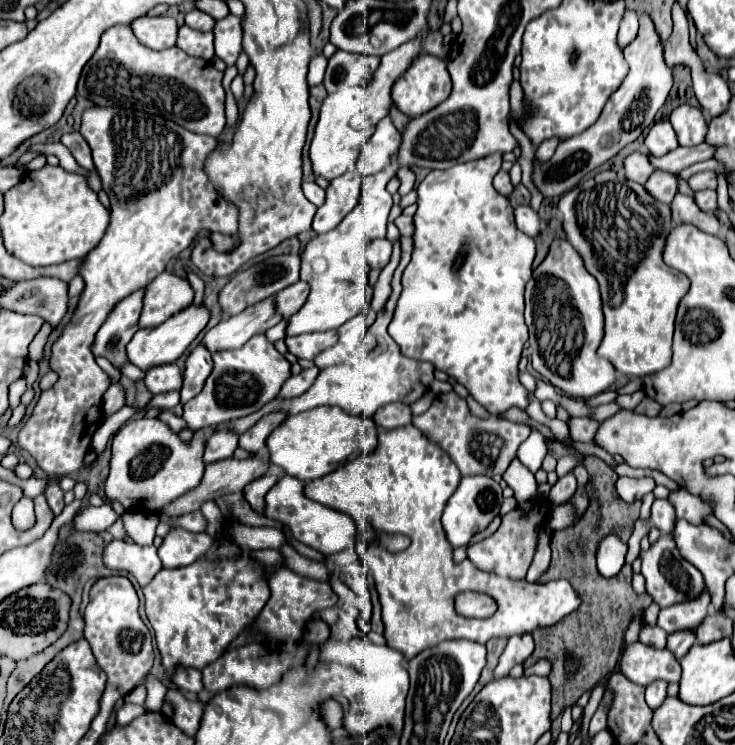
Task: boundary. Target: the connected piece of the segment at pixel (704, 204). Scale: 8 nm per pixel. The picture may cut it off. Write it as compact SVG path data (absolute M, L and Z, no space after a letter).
M700 190L696 192L696 204L704 210L704 212L716 212L718 204L716 204L716 190Z

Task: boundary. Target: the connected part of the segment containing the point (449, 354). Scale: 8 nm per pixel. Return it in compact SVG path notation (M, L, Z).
M492 154L486 156L482 160L472 160L472 162L464 162L464 164L456 164L448 170L432 170L422 184L418 186L418 210L414 214L414 252L412 252L412 260L406 266L404 274L402 274L402 296L398 300L398 306L394 310L394 318L388 326L388 334L392 336L392 340L400 346L400 350L404 352L404 356L414 358L414 360L426 360L432 362L436 370L444 370L448 376L456 378L460 384L464 384L470 392L470 396L474 396L482 406L488 408L488 412L492 412L494 416L502 414L504 410L518 406L518 408L526 408L528 404L528 390L518 382L518 360L524 348L524 342L528 340L528 328L524 324L524 286L526 282L532 278L532 262L536 256L536 244L530 236L524 236L514 220L512 220L512 204L508 198L504 198L502 194L498 194L492 186L492 178L494 174L500 170L502 164L502 154Z

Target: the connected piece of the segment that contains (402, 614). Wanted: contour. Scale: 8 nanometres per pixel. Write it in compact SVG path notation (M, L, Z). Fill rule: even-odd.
M412 424L380 432L380 444L372 454L364 454L336 472L306 484L308 498L340 510L354 520L370 518L378 530L404 534L412 540L410 548L398 554L390 554L376 544L360 548L360 556L374 576L380 598L386 646L400 650L406 660L444 640L462 638L486 644L490 638L526 634L538 626L556 624L580 606L580 596L566 580L530 584L478 570L470 560L454 562L454 548L448 544L440 518L458 484L460 470L456 464ZM464 590L492 596L498 606L496 612L486 620L460 616L454 610L454 598Z

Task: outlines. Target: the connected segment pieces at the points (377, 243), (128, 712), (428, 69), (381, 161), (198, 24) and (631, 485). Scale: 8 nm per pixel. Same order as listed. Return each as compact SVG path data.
M382 238L382 240L374 240L372 244L368 244L366 256L368 256L368 264L370 264L370 268L374 268L374 270L382 270L382 268L390 262L390 256L392 256L392 242L386 240L386 238Z
M124 704L118 712L116 712L116 724L118 726L128 726L132 720L136 720L138 716L142 716L146 712L144 706L136 706L136 704Z
M420 54L418 60L406 70L406 74L394 84L392 100L398 110L408 118L420 116L442 104L452 92L452 80L446 70L446 62Z
M390 118L380 120L374 136L364 146L360 160L356 162L356 172L360 176L370 176L388 166L392 162L392 156L396 156L400 148L400 132L392 124Z
M194 8L192 12L186 14L186 26L194 28L194 30L202 30L202 32L210 32L214 28L214 18L208 16L206 12L200 12L198 8Z
M620 476L616 480L616 492L624 502L634 502L640 500L644 494L652 492L656 486L656 482L648 476L648 478L628 478L628 476Z

